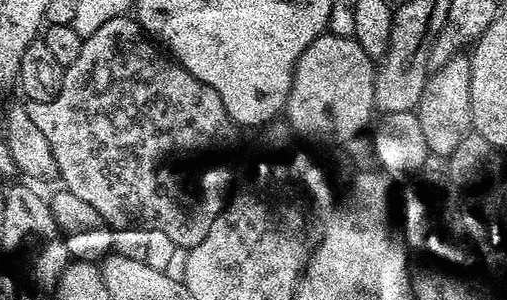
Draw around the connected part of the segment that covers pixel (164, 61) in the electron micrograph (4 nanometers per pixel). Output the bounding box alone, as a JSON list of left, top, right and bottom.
[27,16,241,248]

